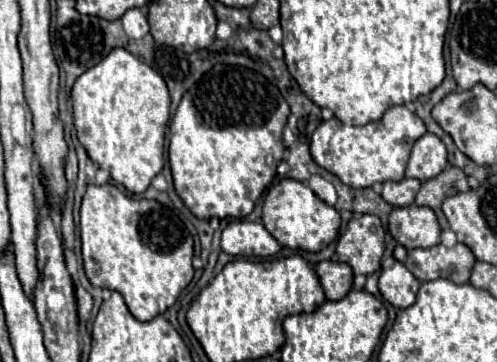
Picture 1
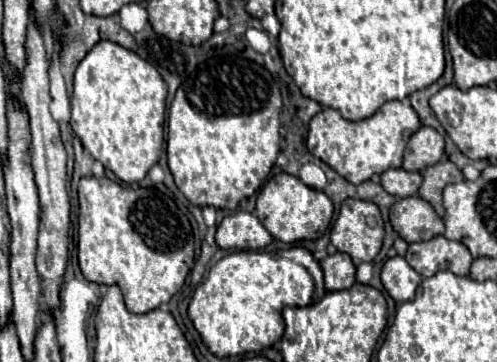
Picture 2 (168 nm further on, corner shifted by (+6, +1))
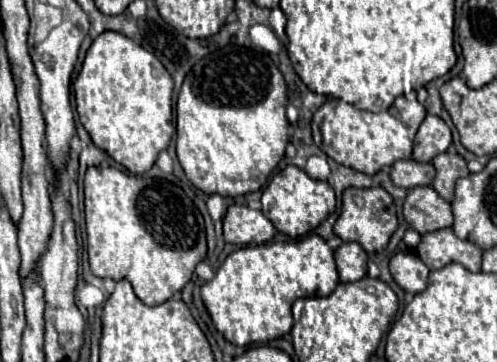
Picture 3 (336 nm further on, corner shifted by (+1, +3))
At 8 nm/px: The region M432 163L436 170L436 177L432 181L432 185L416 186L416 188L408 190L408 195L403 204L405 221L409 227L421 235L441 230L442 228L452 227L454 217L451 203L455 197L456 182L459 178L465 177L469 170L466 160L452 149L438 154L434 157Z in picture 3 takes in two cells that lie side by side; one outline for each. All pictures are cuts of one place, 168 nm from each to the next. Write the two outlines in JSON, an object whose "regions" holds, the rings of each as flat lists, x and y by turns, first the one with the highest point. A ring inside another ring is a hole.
{"regions":[[[450,149,434,157,432,163,435,166,436,177,431,186,444,200,452,203,455,197,456,182,468,174,467,162,459,153]],[[416,186,408,190,403,216,409,227,421,235,452,227,451,202,444,200,433,186]]]}

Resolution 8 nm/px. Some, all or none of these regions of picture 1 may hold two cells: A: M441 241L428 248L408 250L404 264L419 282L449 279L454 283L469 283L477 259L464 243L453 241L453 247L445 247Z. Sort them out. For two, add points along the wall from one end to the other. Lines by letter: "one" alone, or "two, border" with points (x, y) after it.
A: one

